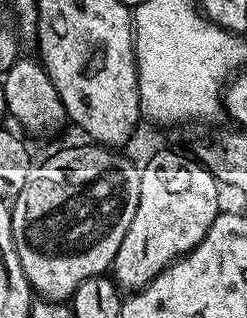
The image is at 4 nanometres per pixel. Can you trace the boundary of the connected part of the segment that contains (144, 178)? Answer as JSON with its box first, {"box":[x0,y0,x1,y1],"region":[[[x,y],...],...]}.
{"box":[110,149,222,291],"region":[[[160,149],[140,170],[138,207],[126,239],[114,255],[110,276],[124,291],[146,287],[166,267],[179,257],[185,257],[191,249],[206,239],[206,231],[222,212],[220,205],[222,186],[216,176],[201,165],[195,156],[183,157],[172,149]]]}

